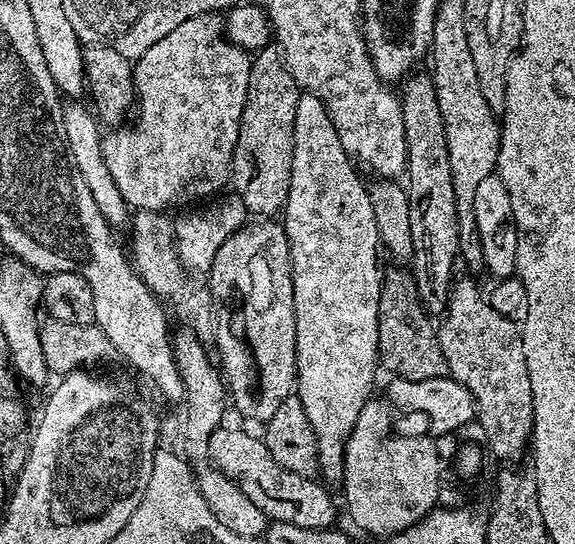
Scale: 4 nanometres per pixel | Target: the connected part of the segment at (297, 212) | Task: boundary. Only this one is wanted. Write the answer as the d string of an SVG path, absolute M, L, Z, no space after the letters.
M298 95L291 150L291 182L283 209L283 227L293 271L297 347L295 395L299 402L303 402L307 422L313 431L317 472L326 485L345 479L345 440L355 422L359 422L363 406L371 398L372 392L369 391L373 388L373 371L379 368L377 343L383 249L379 230L375 226L375 210L369 188L357 177L356 170L354 161L343 150L343 142L327 114L327 106L323 106L318 96Z

